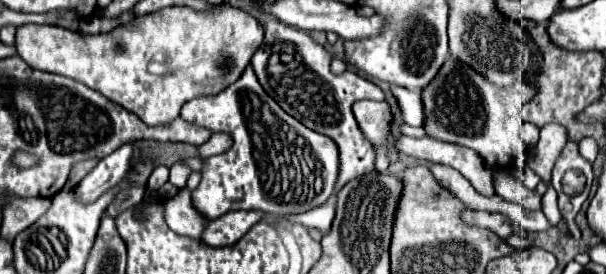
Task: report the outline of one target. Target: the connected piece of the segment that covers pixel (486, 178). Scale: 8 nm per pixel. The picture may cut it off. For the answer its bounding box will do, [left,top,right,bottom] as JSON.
[396,136,494,196]

